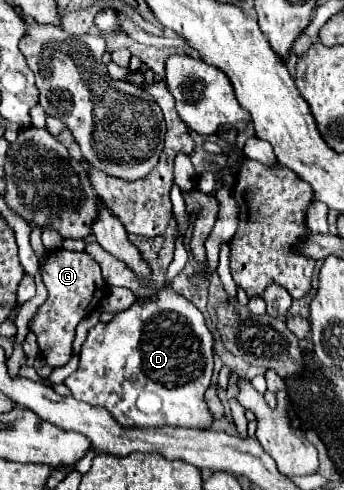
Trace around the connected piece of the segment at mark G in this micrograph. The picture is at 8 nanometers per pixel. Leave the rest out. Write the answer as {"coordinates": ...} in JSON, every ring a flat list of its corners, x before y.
{"coordinates":[[54,250,44,260,42,280,48,288,48,300,38,308,32,332,36,334,38,346,46,358,50,368,64,366,72,358,72,342,76,336,78,322,98,308,98,298,102,288,106,288,104,278,100,274,100,264,88,256,86,252,70,252,70,250]]}

